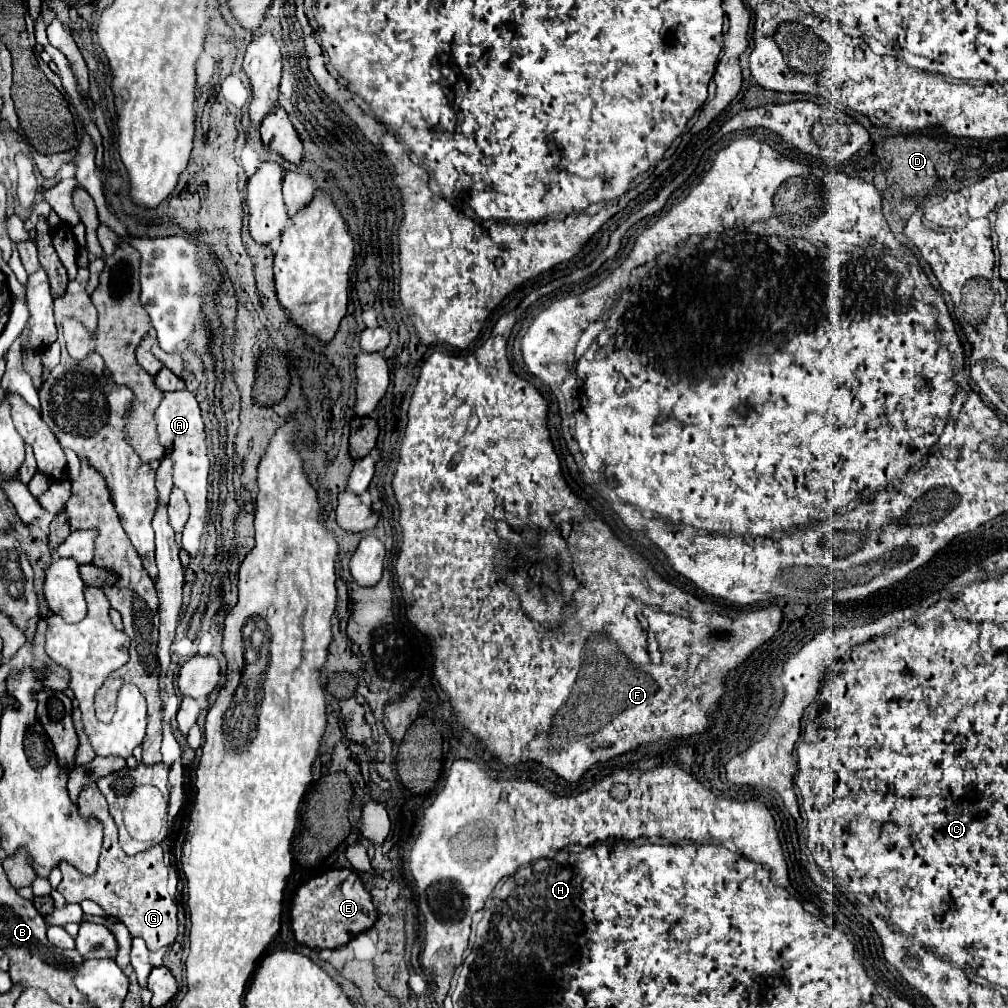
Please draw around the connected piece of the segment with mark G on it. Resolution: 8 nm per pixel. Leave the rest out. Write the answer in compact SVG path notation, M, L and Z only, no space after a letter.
M89 784L83 788L79 796L79 814L83 818L97 818L103 824L103 848L99 856L97 870L93 874L83 874L69 862L61 862L59 870L63 874L57 892L65 898L65 902L83 902L85 898L97 902L109 916L121 920L131 936L139 936L147 942L149 950L167 948L177 938L177 906L167 892L169 866L165 864L165 856L161 846L153 846L145 852L129 856L119 846L117 826L109 814L109 806L97 784Z

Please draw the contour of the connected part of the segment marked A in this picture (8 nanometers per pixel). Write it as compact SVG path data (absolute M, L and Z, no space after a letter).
M189 390L181 392L167 392L161 406L155 412L155 422L159 430L159 442L167 446L165 456L169 456L175 462L173 482L185 490L185 496L191 504L189 520L183 528L183 550L191 558L195 558L201 550L201 540L207 526L207 476L209 476L209 456L207 456L207 440L205 440L205 428L201 418L201 408L195 400L195 396Z

